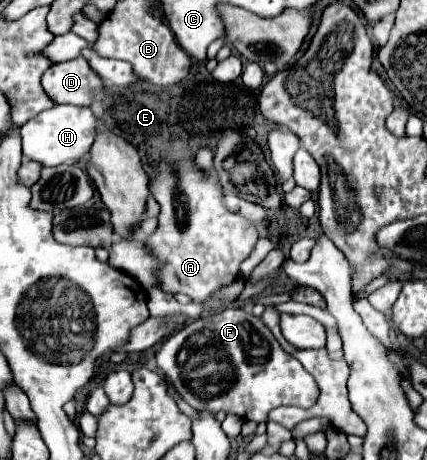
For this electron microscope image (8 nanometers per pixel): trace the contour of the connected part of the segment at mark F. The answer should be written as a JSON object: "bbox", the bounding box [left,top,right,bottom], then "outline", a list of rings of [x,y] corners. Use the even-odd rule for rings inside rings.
{"bbox":[156,278,318,424],"outline":[[[236,278],[208,296],[202,302],[202,308],[212,314],[192,320],[168,336],[162,342],[156,360],[174,390],[194,410],[206,410],[212,414],[224,410],[226,414],[260,424],[266,422],[270,410],[278,406],[314,406],[318,400],[318,386],[304,366],[292,354],[282,350],[274,334],[258,316],[244,312],[240,306],[228,306],[238,300],[244,284],[242,278]],[[220,308],[224,310],[214,312]]]}

